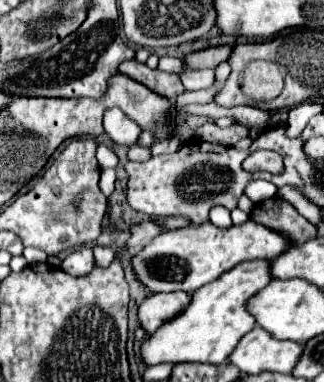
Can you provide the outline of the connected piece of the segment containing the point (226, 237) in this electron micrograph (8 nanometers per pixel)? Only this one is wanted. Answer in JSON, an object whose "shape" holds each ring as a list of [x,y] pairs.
{"shape":[[[247,220],[241,226],[217,228],[211,222],[191,224],[181,230],[169,230],[159,234],[151,244],[147,244],[139,254],[133,258],[133,268],[139,280],[151,292],[195,292],[207,282],[213,282],[223,272],[231,270],[243,260],[273,260],[281,252],[291,246],[289,238],[281,232],[275,232],[263,224],[255,224]]]}

